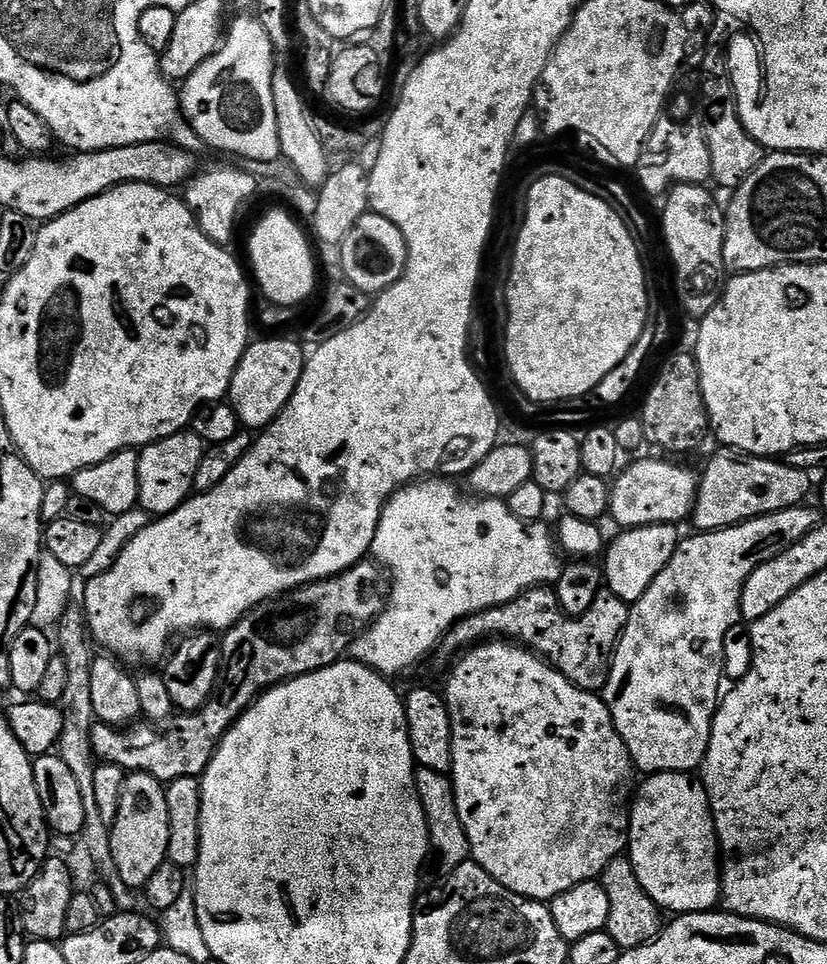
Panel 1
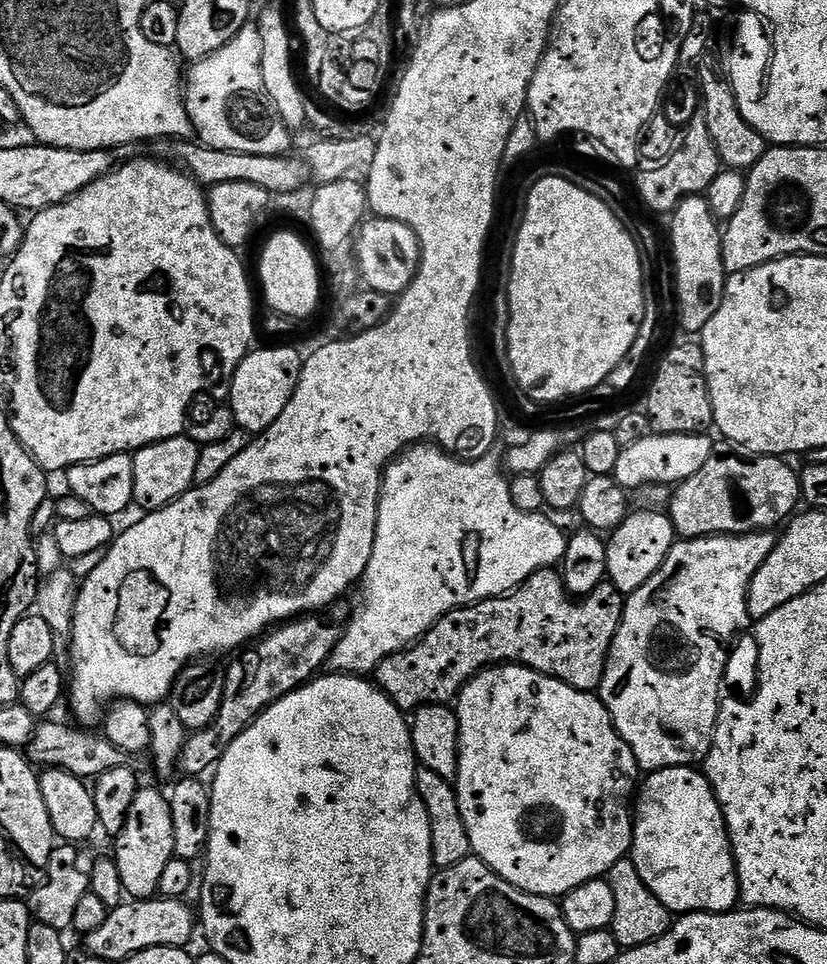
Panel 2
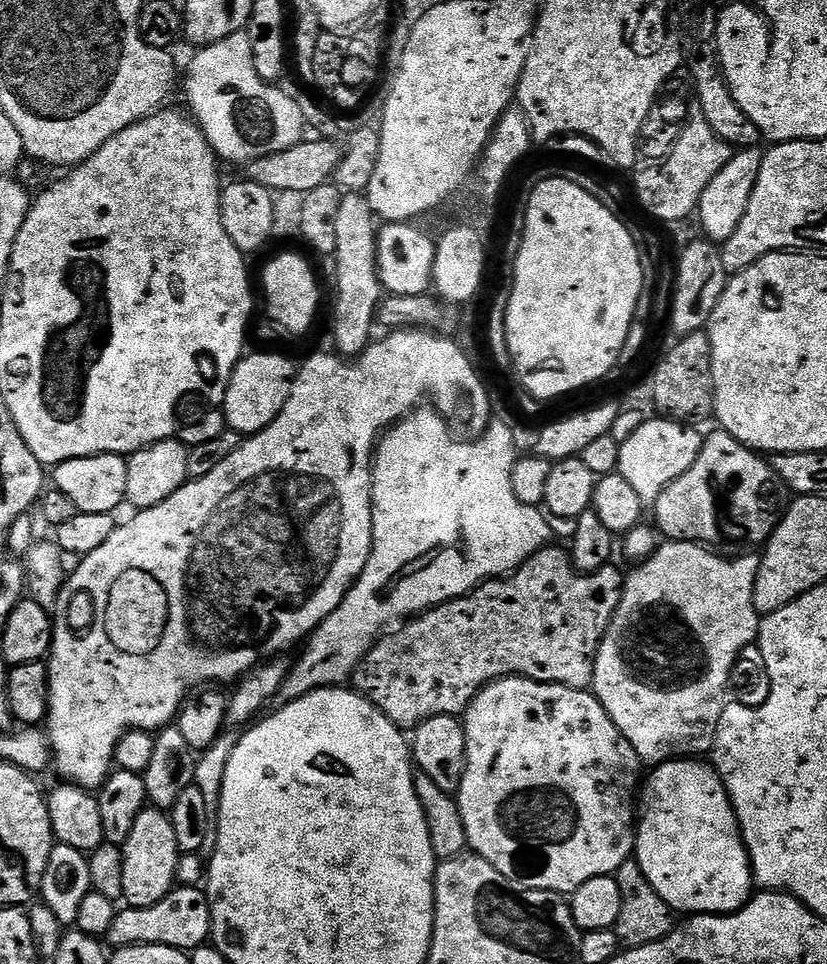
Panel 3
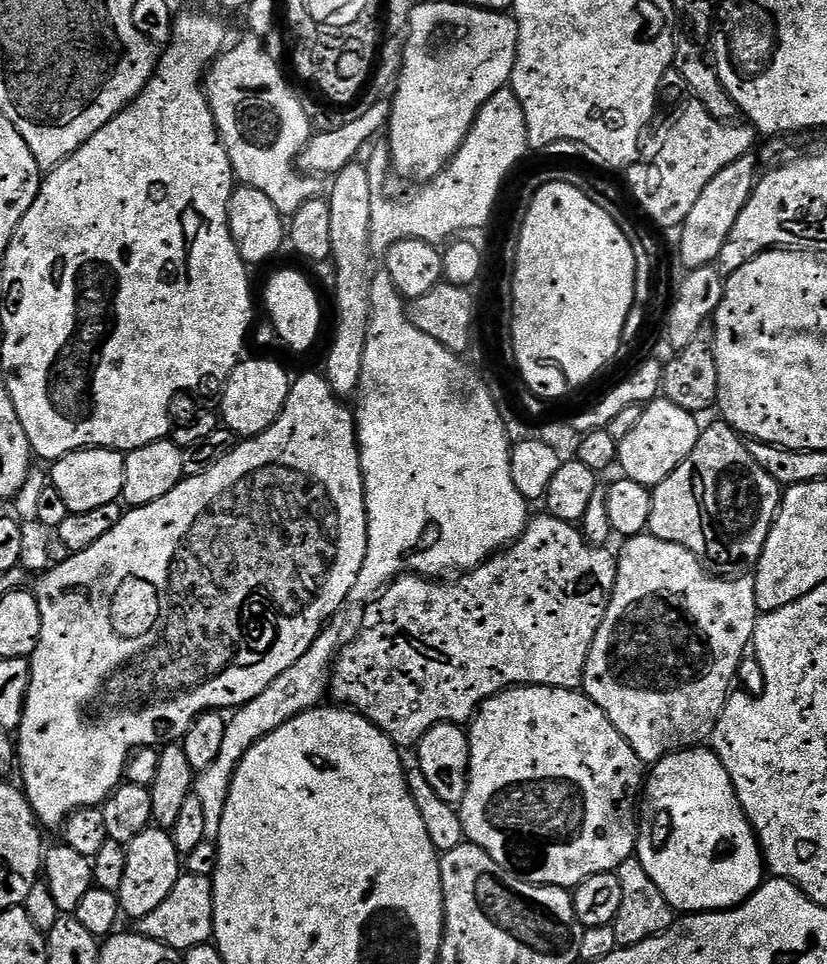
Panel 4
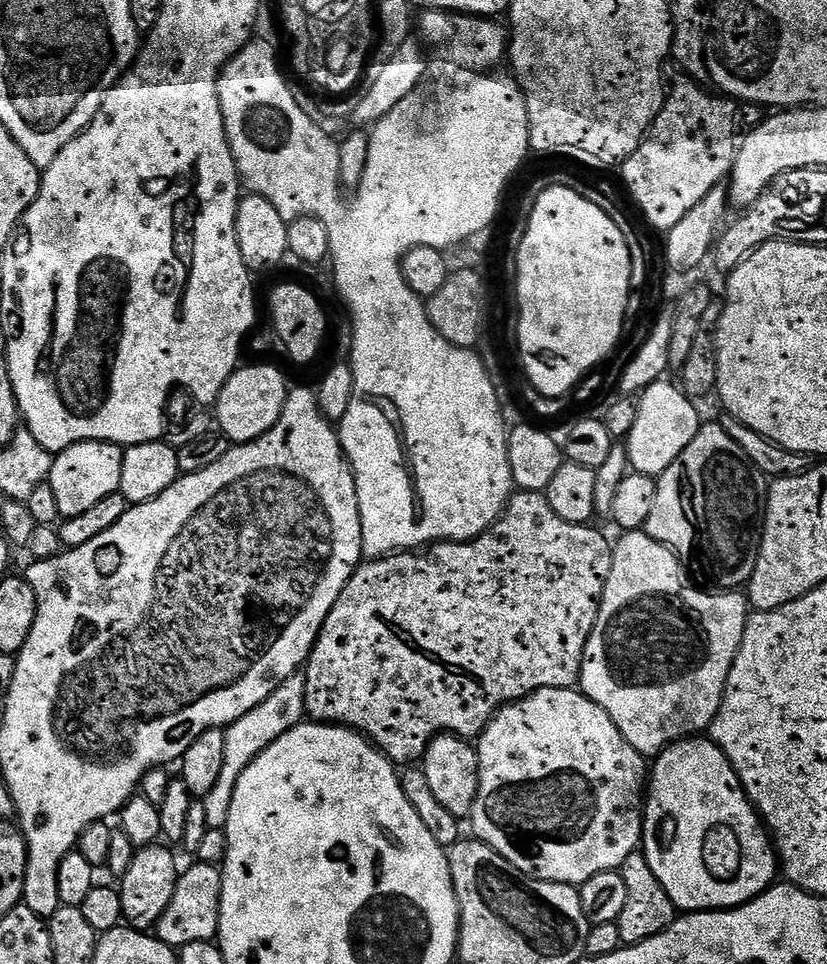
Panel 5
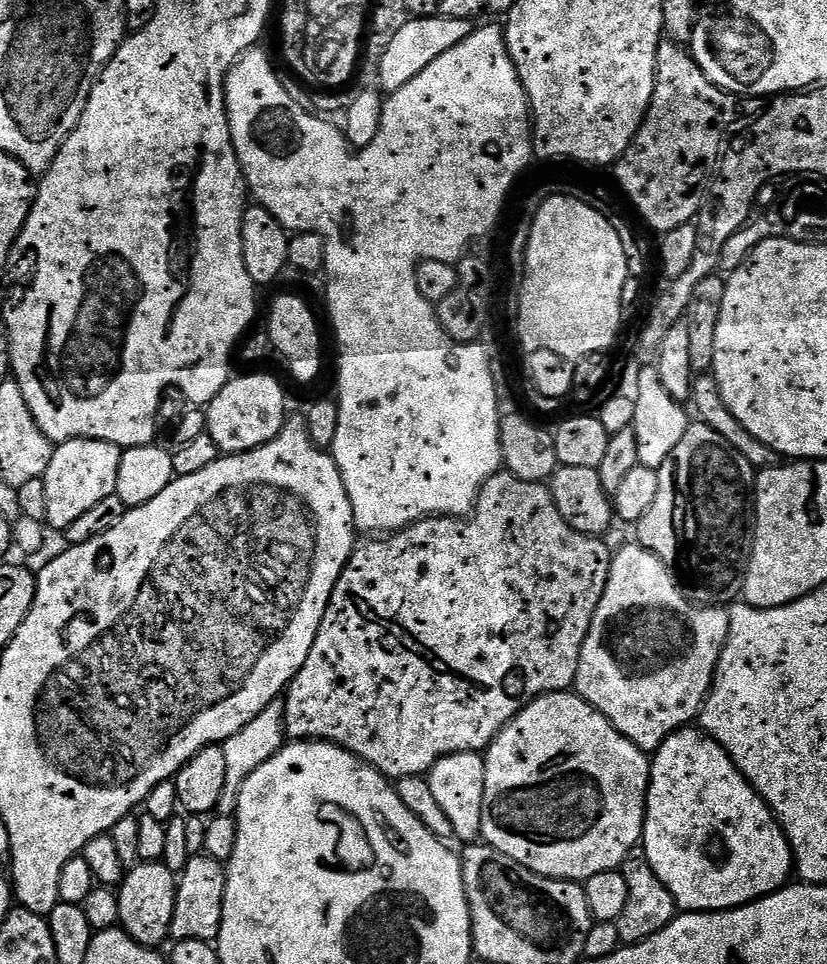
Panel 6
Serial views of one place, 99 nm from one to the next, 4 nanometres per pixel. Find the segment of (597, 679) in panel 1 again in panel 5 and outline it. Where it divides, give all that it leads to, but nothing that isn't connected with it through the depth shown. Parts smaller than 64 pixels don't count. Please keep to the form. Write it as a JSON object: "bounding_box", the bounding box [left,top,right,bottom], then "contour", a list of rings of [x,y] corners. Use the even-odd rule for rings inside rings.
{"bounding_box":[302,491,613,766],"contour":[[[517,491],[512,499],[508,501],[507,508],[492,523],[491,528],[487,528],[483,534],[474,537],[473,540],[463,542],[437,542],[431,546],[425,547],[420,551],[397,552],[390,556],[382,556],[379,560],[368,560],[361,563],[356,569],[355,574],[350,578],[350,582],[346,582],[346,586],[342,590],[342,594],[334,602],[334,606],[330,610],[330,614],[326,618],[326,622],[320,631],[320,637],[316,639],[316,644],[312,648],[312,652],[308,655],[306,667],[303,669],[302,675],[304,685],[306,686],[306,694],[304,695],[305,713],[313,721],[327,722],[330,724],[339,724],[346,728],[352,728],[359,732],[361,736],[368,737],[393,764],[397,766],[412,766],[423,757],[424,751],[428,749],[428,744],[435,736],[441,734],[451,734],[454,736],[463,736],[465,738],[479,737],[484,731],[484,727],[490,723],[493,716],[500,711],[506,704],[511,704],[513,700],[521,700],[523,696],[528,696],[531,692],[536,692],[539,688],[576,688],[580,683],[580,667],[582,666],[582,658],[586,650],[586,642],[590,638],[590,634],[594,630],[594,622],[598,618],[598,610],[602,602],[602,594],[604,593],[604,580],[610,578],[610,566],[612,565],[612,549],[613,545],[608,544],[608,540],[602,533],[596,529],[596,526],[587,524],[571,524],[562,518],[558,518],[558,514],[554,514],[554,510],[550,510],[550,502],[547,495],[543,492],[525,492]]]}

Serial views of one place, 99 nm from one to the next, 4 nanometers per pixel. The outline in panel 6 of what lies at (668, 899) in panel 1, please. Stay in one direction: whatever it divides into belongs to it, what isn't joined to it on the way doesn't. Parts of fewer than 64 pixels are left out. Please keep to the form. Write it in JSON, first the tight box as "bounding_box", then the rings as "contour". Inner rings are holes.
{"bounding_box":[642,726,794,913],"contour":[[[689,726],[687,728],[680,729],[679,732],[674,733],[673,736],[668,736],[662,742],[662,746],[657,748],[654,755],[651,757],[652,761],[652,777],[648,783],[648,808],[644,812],[644,835],[642,837],[642,847],[646,858],[650,862],[650,866],[654,866],[654,874],[658,874],[658,878],[662,878],[662,882],[666,886],[666,890],[670,890],[670,894],[676,900],[677,909],[683,910],[685,913],[690,912],[723,912],[725,910],[731,910],[733,908],[743,908],[744,905],[752,903],[753,900],[760,900],[763,896],[768,896],[772,892],[778,892],[781,888],[785,887],[793,879],[794,876],[794,861],[792,859],[792,847],[788,845],[788,837],[785,836],[783,828],[780,827],[780,822],[776,816],[772,813],[772,809],[769,808],[768,803],[762,799],[762,797],[756,793],[754,786],[748,781],[743,774],[736,769],[736,763],[730,758],[730,754],[722,747],[717,740],[713,740],[711,736],[705,734],[699,727]]]}

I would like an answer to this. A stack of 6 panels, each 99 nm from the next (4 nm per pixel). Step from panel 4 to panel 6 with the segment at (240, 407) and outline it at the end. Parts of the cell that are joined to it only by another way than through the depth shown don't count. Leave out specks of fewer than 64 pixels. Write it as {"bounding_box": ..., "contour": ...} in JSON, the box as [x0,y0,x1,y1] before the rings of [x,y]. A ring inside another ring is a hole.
{"bounding_box":[206,370,286,454],"contour":[[[256,370],[253,376],[240,376],[229,379],[227,386],[206,405],[208,417],[207,431],[218,442],[221,453],[235,454],[237,452],[249,452],[260,448],[266,442],[270,442],[284,429],[286,415],[284,416],[284,388],[272,376],[263,376],[263,371]]]}

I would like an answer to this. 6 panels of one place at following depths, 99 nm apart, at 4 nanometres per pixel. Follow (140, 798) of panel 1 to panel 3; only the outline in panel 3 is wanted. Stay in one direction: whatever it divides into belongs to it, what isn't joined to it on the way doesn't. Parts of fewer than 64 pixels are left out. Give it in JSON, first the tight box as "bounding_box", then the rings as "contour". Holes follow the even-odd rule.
{"bounding_box":[122,807,181,908],"contour":[[[145,807],[142,814],[138,814],[138,822],[134,822],[134,830],[130,830],[130,838],[122,845],[124,861],[122,862],[122,890],[123,903],[129,908],[149,908],[172,889],[177,887],[176,871],[181,858],[178,838],[174,838],[172,817],[167,811]]]}

